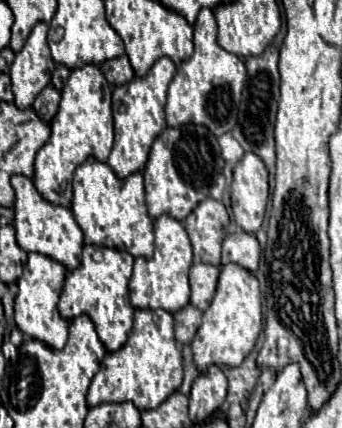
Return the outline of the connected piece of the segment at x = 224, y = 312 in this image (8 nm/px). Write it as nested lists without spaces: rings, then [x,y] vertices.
[[[236,263],[222,265],[214,299],[210,307],[204,311],[202,325],[192,341],[194,363],[198,365],[200,371],[212,363],[240,365],[242,359],[254,349],[260,329],[262,329],[262,295],[256,275]]]

